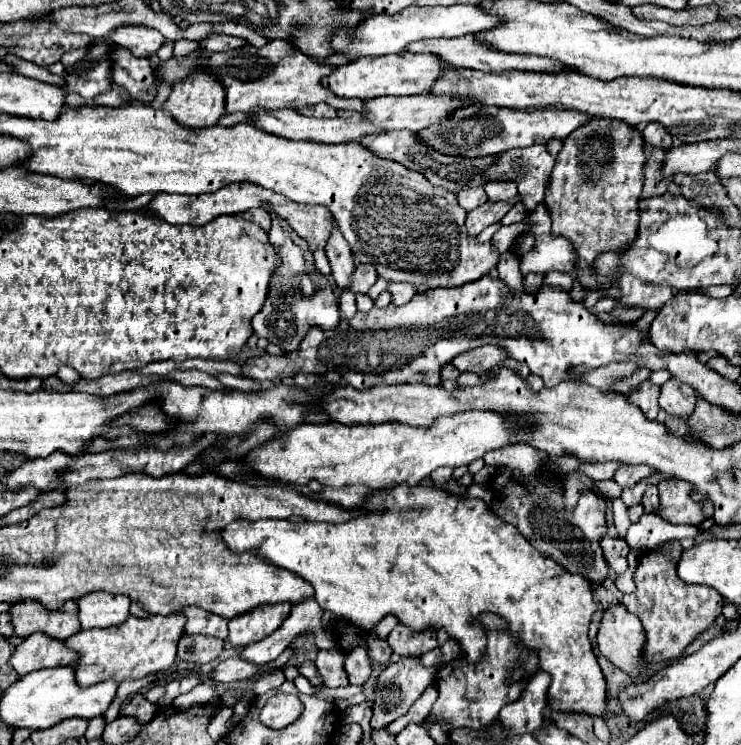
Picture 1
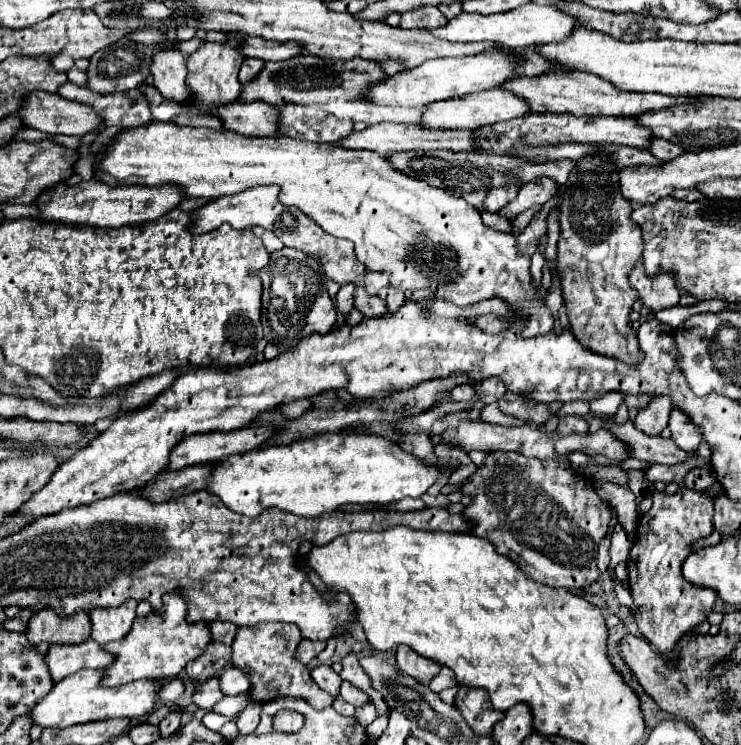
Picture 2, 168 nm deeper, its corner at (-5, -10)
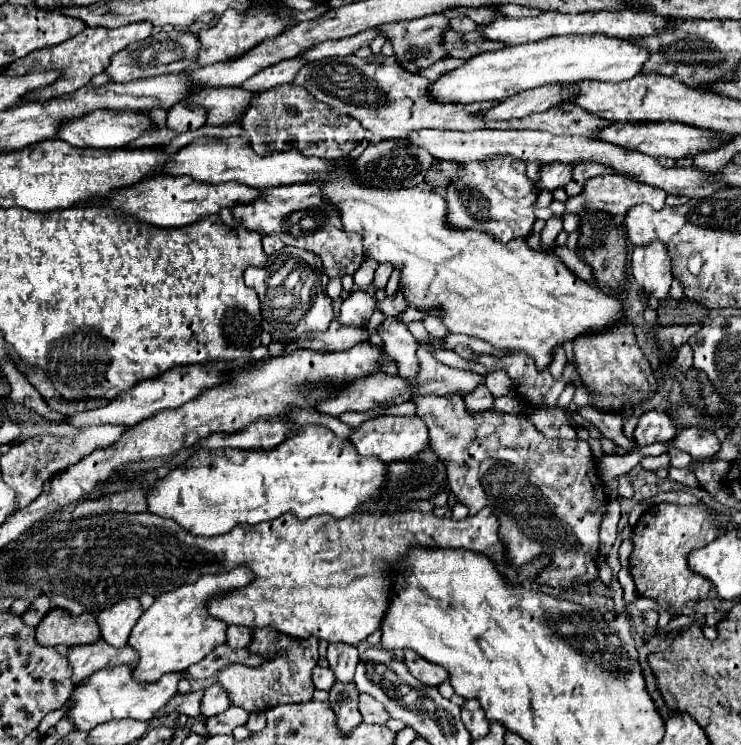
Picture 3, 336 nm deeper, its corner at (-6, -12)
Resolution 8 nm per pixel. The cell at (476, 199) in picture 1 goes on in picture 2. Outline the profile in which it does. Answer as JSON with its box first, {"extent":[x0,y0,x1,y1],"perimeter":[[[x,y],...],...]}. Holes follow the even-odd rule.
{"extent":[482,210,510,232],"perimeter":[[[482,210],[482,220],[484,220],[490,228],[500,230],[500,232],[506,232],[506,230],[510,228],[510,222],[508,222],[508,220],[502,220],[500,216],[494,216],[492,212],[486,212],[486,210]]]}

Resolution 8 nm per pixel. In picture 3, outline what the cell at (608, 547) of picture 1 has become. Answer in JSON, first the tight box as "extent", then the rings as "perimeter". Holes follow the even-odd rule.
{"extent":[601,498,621,556],"perimeter":[[[611,498],[609,504],[607,504],[607,512],[605,512],[603,520],[601,520],[601,554],[603,554],[603,556],[609,554],[613,542],[615,542],[615,538],[617,538],[619,514],[621,514],[619,502],[617,502],[615,498]]]}

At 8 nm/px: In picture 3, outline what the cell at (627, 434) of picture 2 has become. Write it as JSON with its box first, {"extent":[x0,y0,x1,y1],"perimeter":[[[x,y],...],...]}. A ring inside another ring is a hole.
{"extent":[577,406,635,450],"perimeter":[[[579,406],[577,412],[591,424],[595,426],[605,438],[613,440],[617,446],[625,448],[625,450],[633,450],[635,442],[629,440],[623,434],[623,418],[619,414],[609,414],[609,412],[597,412],[597,408],[593,406]]]}

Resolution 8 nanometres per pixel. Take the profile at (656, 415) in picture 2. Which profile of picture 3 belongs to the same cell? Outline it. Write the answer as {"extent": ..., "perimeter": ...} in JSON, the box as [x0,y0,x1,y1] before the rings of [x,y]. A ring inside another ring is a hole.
{"extent":[635,410,677,448],"perimeter":[[[649,410],[639,416],[639,426],[635,430],[635,442],[639,448],[653,444],[653,442],[669,442],[677,434],[675,422],[669,418],[667,412]]]}

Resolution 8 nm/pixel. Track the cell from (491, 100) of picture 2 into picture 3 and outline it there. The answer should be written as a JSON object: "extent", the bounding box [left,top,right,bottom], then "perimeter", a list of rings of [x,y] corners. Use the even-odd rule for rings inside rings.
{"extent":[483,84,577,120],"perimeter":[[[547,84],[547,86],[539,86],[539,88],[531,88],[525,90],[521,94],[515,94],[507,100],[503,100],[499,106],[483,112],[483,118],[489,120],[509,120],[509,118],[525,118],[529,114],[535,112],[545,112],[551,106],[557,106],[559,102],[567,100],[567,96],[571,96],[571,92],[577,92],[577,88],[573,84],[569,86],[559,86],[559,84]]]}

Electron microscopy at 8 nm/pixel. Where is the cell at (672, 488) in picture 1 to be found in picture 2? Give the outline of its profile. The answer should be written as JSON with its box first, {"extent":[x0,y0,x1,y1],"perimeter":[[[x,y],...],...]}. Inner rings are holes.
{"extent":[628,488,716,654],"perimeter":[[[680,488],[674,496],[654,492],[652,502],[652,508],[642,514],[638,522],[636,542],[628,558],[628,586],[634,600],[630,614],[642,636],[648,642],[656,642],[656,652],[670,654],[684,634],[708,620],[716,602],[714,590],[692,586],[682,576],[682,562],[690,554],[690,544],[698,538],[710,536],[714,530],[714,500],[694,490]]]}

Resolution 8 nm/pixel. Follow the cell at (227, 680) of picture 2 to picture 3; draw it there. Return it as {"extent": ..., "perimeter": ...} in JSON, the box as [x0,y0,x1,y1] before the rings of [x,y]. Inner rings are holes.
{"extent":[201,684,231,718],"perimeter":[[[213,684],[213,686],[209,686],[209,688],[203,692],[201,716],[203,716],[203,718],[211,718],[211,716],[215,716],[215,714],[225,712],[229,706],[231,706],[231,702],[229,702],[225,690],[223,690],[219,684]]]}

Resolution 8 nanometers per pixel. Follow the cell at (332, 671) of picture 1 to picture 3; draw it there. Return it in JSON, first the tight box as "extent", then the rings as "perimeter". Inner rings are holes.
{"extent":[359,694,389,724],"perimeter":[[[361,694],[359,698],[359,712],[363,716],[363,722],[367,724],[385,724],[389,720],[389,714],[383,708],[383,704],[379,704],[375,698],[367,694]]]}

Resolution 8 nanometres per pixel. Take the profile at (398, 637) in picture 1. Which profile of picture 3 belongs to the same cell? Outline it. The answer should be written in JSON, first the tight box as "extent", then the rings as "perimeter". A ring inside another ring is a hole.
{"extent":[405,650,449,686],"perimeter":[[[405,650],[405,664],[407,664],[409,672],[427,686],[439,686],[449,678],[449,672],[443,666],[437,666],[437,664],[423,660],[413,650]]]}

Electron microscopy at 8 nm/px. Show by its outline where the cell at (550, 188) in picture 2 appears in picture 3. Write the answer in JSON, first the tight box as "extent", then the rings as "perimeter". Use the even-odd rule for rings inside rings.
{"extent":[537,164,571,190],"perimeter":[[[543,164],[541,166],[541,182],[537,184],[539,188],[545,190],[555,190],[565,186],[571,180],[571,166],[567,164]]]}

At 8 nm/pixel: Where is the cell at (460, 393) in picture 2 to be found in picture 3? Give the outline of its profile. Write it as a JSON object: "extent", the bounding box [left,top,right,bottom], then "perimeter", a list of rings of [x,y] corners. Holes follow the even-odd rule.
{"extent":[463,386,495,412],"perimeter":[[[479,386],[479,388],[475,388],[475,392],[471,392],[469,396],[463,396],[463,398],[465,398],[465,408],[467,408],[469,412],[493,410],[495,396],[487,390],[487,386]]]}

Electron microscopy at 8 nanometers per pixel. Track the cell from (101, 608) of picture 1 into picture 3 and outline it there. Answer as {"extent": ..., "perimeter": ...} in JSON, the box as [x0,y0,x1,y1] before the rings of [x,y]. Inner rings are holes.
{"extent":[99,598,143,648],"perimeter":[[[127,598],[115,604],[115,608],[103,610],[99,614],[99,626],[101,626],[103,640],[115,648],[127,646],[127,638],[141,614],[143,614],[143,608],[137,598]]]}

